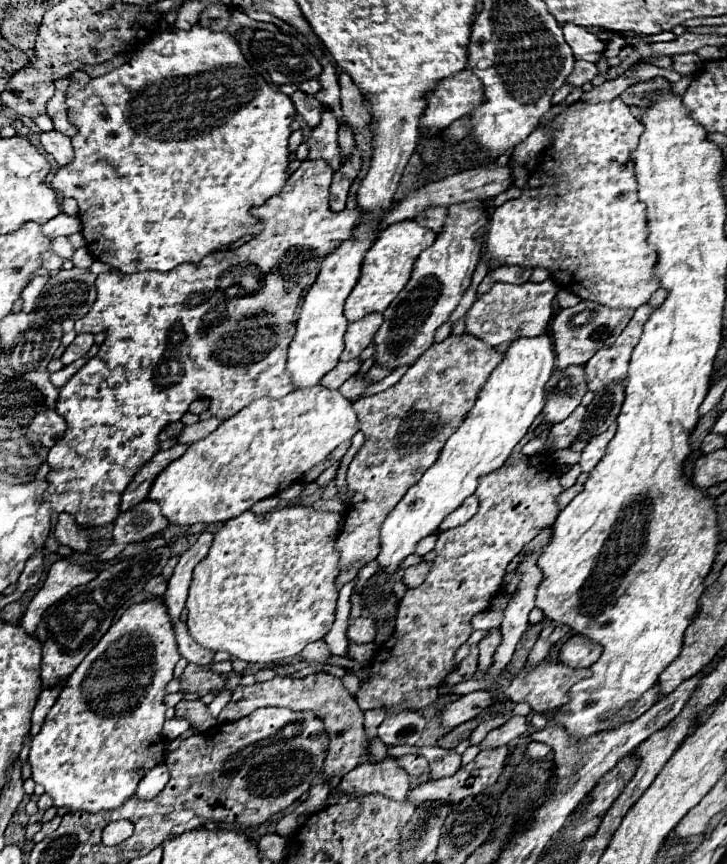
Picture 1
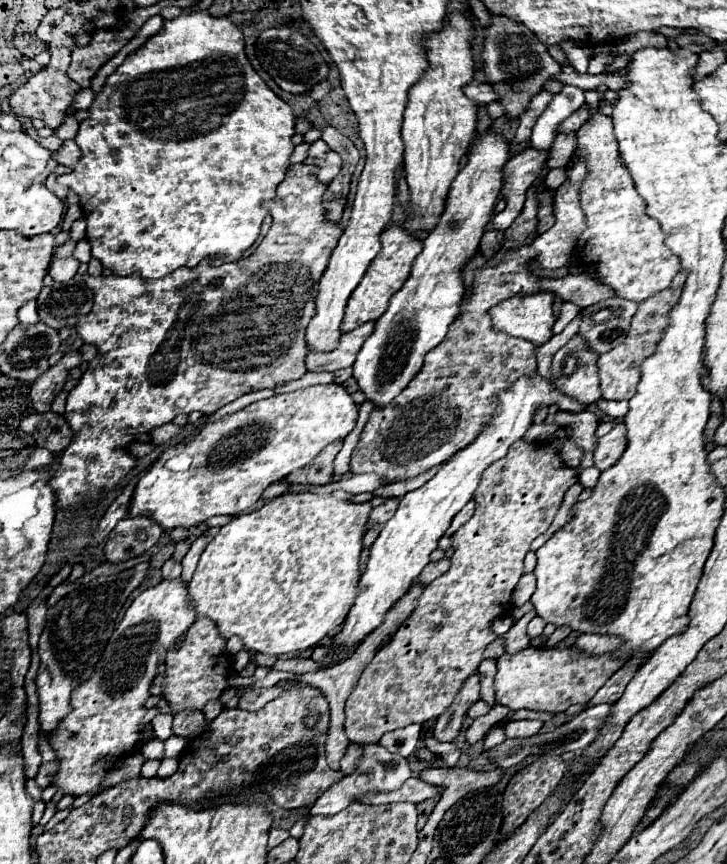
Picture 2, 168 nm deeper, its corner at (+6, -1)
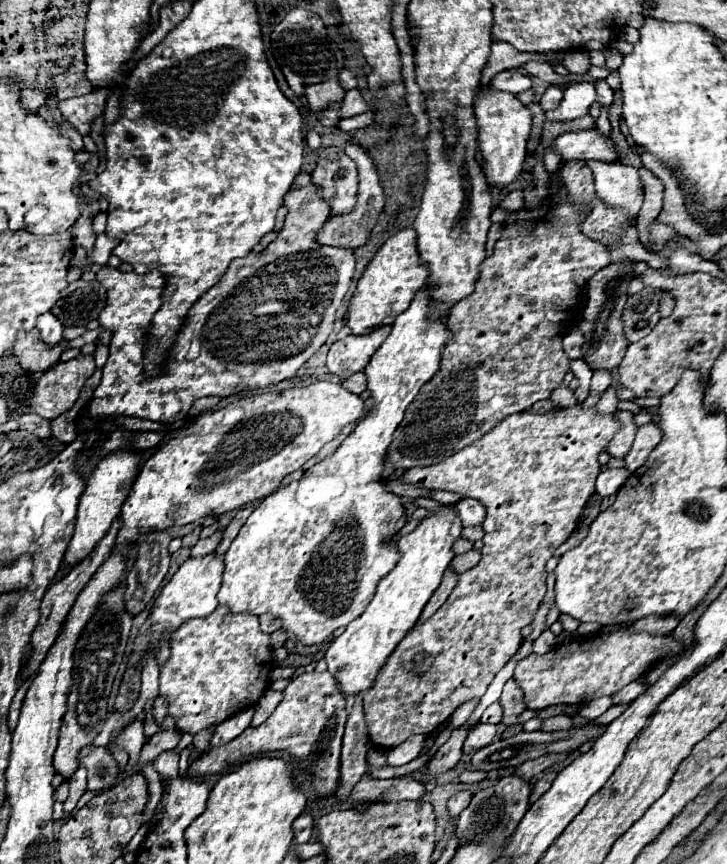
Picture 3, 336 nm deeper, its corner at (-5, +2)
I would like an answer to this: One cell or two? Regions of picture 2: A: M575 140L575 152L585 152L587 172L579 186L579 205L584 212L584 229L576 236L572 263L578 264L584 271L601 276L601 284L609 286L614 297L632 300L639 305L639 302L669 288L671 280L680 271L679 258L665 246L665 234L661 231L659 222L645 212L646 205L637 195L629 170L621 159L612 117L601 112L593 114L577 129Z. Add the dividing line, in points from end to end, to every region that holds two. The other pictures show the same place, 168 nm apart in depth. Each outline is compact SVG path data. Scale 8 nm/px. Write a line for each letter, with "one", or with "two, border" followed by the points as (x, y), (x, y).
A: one

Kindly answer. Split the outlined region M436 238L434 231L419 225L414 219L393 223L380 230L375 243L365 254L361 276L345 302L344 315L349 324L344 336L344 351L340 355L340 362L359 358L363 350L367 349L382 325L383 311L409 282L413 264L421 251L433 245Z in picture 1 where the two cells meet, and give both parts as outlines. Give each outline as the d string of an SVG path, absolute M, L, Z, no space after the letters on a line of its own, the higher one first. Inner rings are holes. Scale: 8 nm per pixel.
M414 219L393 223L386 229L380 230L375 243L365 254L361 276L345 302L344 315L347 321L350 323L359 321L370 313L383 314L395 296L409 282L416 258L419 257L421 251L433 245L436 238L434 231L419 225Z
M370 313L348 324L344 336L344 351L340 355L340 362L349 362L359 358L364 349L373 341L374 335L380 329L383 322L382 313Z

